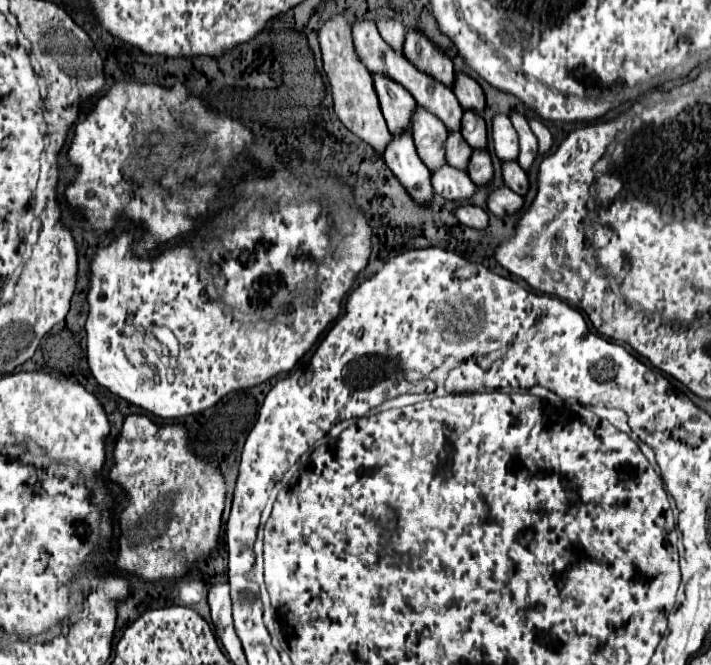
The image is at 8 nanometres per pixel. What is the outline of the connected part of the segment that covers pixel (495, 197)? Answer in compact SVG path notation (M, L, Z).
M506 186L494 190L488 198L488 208L498 218L504 218L508 214L516 214L522 206L524 206L524 198Z

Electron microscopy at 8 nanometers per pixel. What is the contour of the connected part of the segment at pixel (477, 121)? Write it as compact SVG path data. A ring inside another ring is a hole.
M466 110L464 116L462 116L462 128L460 128L462 136L466 138L466 142L472 146L472 148L480 148L480 150L486 150L488 146L488 134L486 134L486 122L480 114L472 112L472 110Z

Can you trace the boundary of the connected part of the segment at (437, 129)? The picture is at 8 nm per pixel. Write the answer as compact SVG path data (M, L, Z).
M418 106L412 118L412 138L422 162L430 168L430 172L438 170L438 166L446 166L446 128L444 124L434 118L434 114L426 112Z

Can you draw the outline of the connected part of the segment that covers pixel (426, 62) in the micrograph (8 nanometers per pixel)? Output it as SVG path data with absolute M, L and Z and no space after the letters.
M408 30L406 32L406 42L404 42L404 56L418 68L424 70L424 74L430 74L434 80L442 82L444 86L452 88L456 74L452 68L450 58L438 50L424 34L418 30Z

